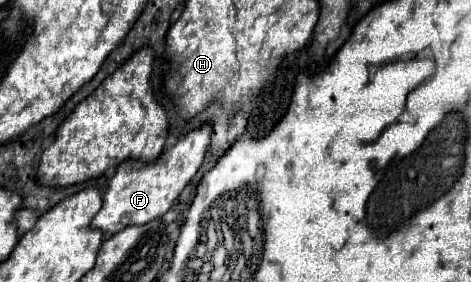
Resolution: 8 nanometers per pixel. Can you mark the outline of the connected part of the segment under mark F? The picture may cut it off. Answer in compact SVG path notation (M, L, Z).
M210 125L190 131L172 149L162 153L154 163L144 165L138 161L128 161L118 165L114 177L108 181L104 189L102 209L96 213L92 221L92 229L98 229L106 237L110 237L126 229L128 225L140 225L162 217L174 205L182 189L190 183L190 179L200 169L210 145L210 133L212 133Z

